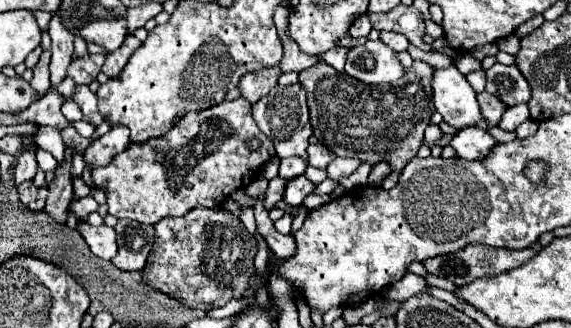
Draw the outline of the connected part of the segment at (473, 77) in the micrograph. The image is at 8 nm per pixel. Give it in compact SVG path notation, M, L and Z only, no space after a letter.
M477 70L477 72L469 72L467 74L469 84L475 88L475 92L483 92L485 90L485 72Z

